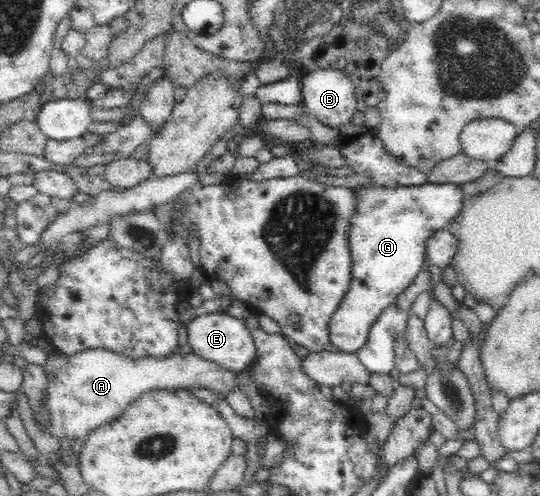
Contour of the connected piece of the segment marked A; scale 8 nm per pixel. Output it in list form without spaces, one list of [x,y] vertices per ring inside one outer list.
[[[89,348],[71,355],[55,350],[54,353],[47,356],[42,367],[47,378],[45,392],[45,404],[47,405],[45,407],[48,409],[48,420],[50,421],[49,429],[45,431],[56,438],[66,438],[70,443],[76,440],[83,442],[86,436],[96,430],[98,426],[114,422],[131,402],[152,389],[207,388],[226,395],[230,390],[239,388],[236,386],[238,373],[234,373],[218,363],[202,359],[192,352],[182,355],[179,348],[171,355],[161,359],[150,355],[132,359],[132,357],[126,357],[106,348]]]

